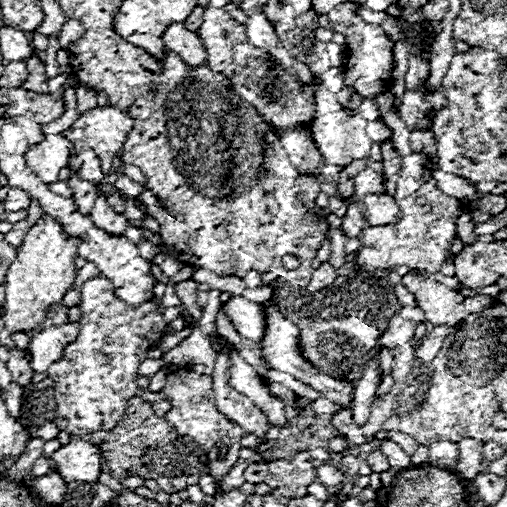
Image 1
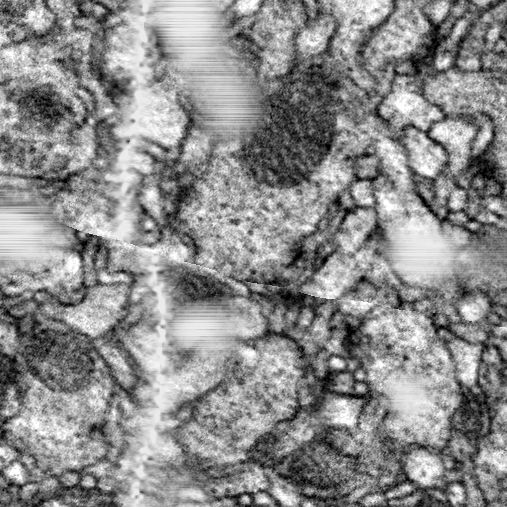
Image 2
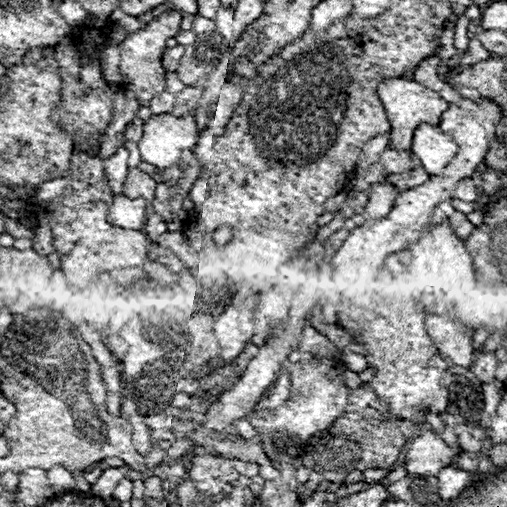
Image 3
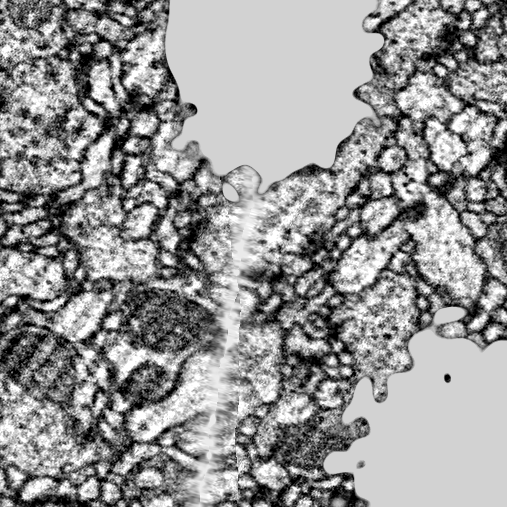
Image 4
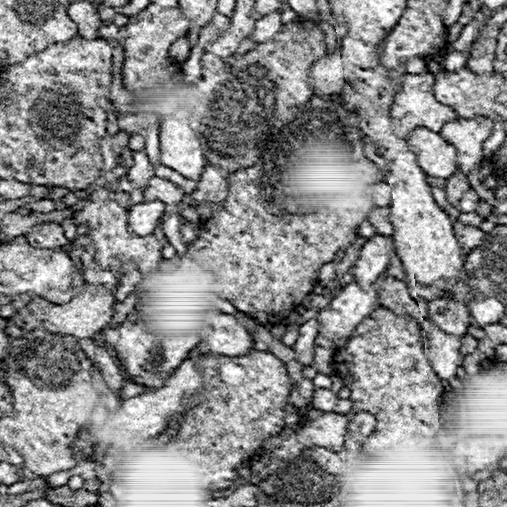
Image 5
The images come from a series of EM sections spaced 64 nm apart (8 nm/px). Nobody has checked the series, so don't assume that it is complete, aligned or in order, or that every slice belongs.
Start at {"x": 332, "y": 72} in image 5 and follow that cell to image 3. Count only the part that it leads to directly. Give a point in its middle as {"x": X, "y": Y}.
{"x": 340, "y": 6}

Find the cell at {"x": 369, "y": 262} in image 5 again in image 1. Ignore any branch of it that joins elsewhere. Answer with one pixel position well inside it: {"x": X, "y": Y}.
{"x": 102, "y": 217}

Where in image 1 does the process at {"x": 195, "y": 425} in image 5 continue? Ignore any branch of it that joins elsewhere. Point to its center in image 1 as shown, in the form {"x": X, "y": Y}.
{"x": 228, "y": 401}

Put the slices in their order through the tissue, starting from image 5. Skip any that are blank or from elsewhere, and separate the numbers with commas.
5, 2, 4, 1, 3

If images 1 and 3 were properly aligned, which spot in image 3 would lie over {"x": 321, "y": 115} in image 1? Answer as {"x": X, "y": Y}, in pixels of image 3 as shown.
{"x": 188, "y": 120}

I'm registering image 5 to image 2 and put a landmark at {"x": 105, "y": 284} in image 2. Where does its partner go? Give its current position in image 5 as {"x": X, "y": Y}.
{"x": 92, "y": 284}

